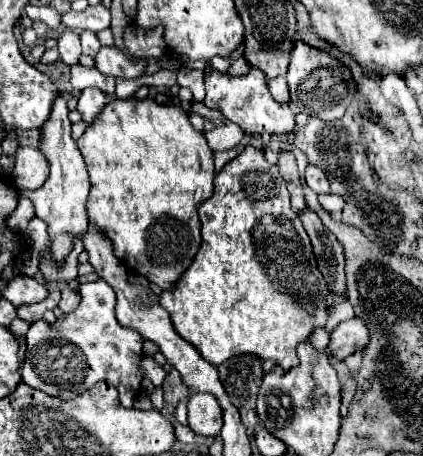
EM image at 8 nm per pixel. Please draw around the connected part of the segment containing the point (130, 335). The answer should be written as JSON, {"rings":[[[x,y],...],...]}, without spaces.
{"rings":[[[104,280],[82,284],[80,294],[80,306],[72,314],[66,314],[64,320],[54,324],[38,320],[30,326],[26,334],[28,348],[22,366],[22,380],[60,400],[76,398],[98,380],[108,380],[120,392],[122,404],[132,408],[142,380],[138,364],[142,360],[144,338],[136,330],[118,324],[114,314],[116,294]]]}

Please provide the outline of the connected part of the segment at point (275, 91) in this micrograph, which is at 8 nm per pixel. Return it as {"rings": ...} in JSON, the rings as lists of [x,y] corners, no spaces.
{"rings":[[[280,78],[280,80],[272,80],[268,82],[270,86],[270,92],[276,102],[280,104],[290,104],[290,90],[288,90],[288,82],[286,78]]]}

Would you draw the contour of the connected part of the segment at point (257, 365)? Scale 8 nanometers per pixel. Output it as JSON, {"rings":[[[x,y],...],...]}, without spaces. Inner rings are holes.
{"rings":[[[250,354],[232,356],[218,366],[218,374],[230,402],[240,412],[242,424],[246,428],[256,428],[260,424],[256,414],[256,398],[264,376],[262,360]]]}

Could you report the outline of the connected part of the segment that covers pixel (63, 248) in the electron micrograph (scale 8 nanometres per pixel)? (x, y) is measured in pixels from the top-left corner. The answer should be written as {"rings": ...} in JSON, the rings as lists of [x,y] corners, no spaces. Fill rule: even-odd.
{"rings":[[[62,96],[56,98],[56,104],[52,106],[52,116],[48,118],[48,124],[42,126],[42,136],[44,142],[40,144],[40,152],[50,162],[50,176],[46,184],[38,190],[19,190],[19,197],[32,200],[36,208],[36,216],[42,218],[48,224],[48,238],[50,238],[50,248],[48,248],[48,258],[62,266],[70,252],[74,250],[74,240],[82,240],[86,230],[88,230],[88,216],[86,216],[86,200],[90,192],[90,182],[88,182],[88,172],[82,160],[82,154],[76,146],[76,142],[70,136],[70,120],[68,120],[68,108]]]}

